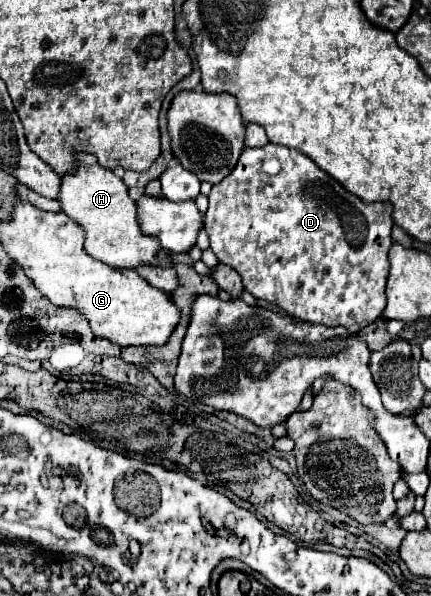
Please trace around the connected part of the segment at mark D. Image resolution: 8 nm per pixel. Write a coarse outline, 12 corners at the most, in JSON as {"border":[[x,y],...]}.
{"border":[[244,149],[210,249],[244,289],[358,333],[382,315],[392,205]]}

